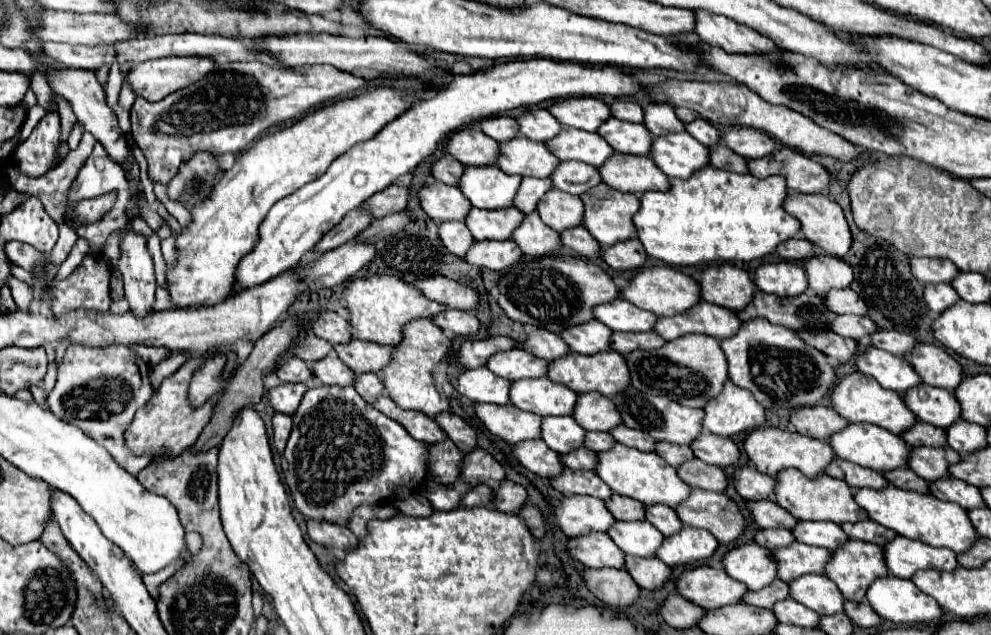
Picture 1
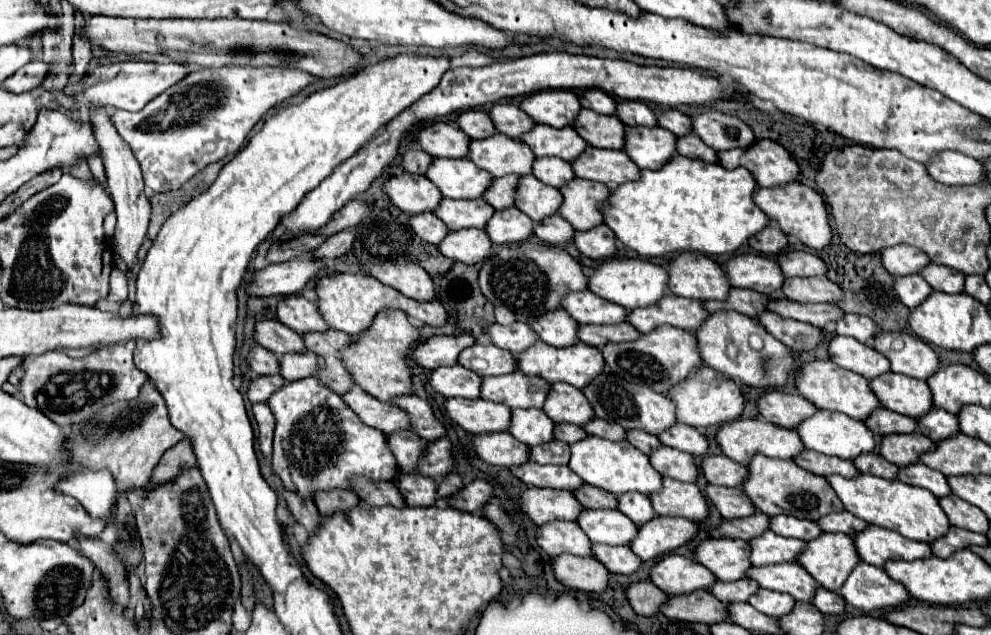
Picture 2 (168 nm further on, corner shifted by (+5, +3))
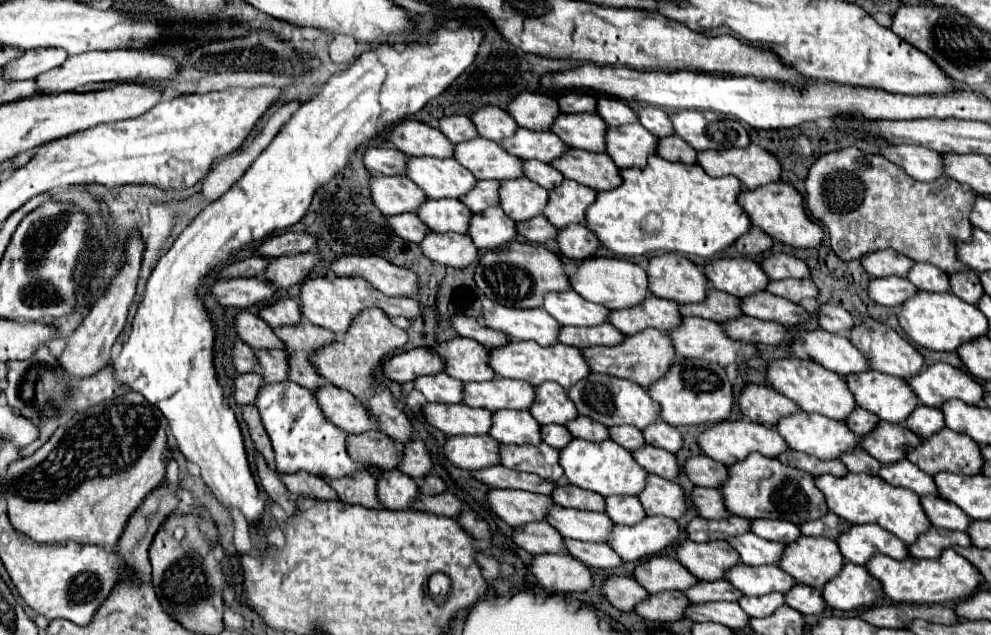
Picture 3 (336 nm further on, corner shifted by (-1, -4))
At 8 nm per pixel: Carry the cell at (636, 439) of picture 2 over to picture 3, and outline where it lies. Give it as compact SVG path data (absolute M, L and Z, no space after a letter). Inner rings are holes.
M612 426L610 438L630 452L634 452L646 444L646 440L642 438L642 430L638 430L636 426Z

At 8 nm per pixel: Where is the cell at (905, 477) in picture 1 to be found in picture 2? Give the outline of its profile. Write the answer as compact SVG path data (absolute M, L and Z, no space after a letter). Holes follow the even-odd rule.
M872 451L872 453L866 453L866 455L858 455L854 459L854 465L860 473L870 473L870 475L876 475L876 477L884 477L884 479L896 479L896 473L898 473L898 467L888 463L878 451Z

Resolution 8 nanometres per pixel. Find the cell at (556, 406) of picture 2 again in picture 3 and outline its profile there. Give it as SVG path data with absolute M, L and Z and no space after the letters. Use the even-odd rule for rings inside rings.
M544 382L536 386L536 400L530 408L530 414L546 424L566 424L578 416L574 402L570 402L566 390L554 382Z

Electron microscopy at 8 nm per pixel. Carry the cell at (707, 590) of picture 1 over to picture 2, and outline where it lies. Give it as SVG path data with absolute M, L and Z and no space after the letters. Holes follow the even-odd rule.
M668 553L650 569L650 581L666 595L684 595L696 589L708 589L716 577L694 559Z

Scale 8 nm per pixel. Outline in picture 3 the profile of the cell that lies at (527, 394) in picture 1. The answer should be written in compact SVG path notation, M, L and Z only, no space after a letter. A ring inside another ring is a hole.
M494 378L490 382L466 382L464 404L488 410L530 410L534 404L534 386L526 380Z

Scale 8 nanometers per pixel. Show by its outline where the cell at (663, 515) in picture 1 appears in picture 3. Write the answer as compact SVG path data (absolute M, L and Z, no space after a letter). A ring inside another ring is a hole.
M610 496L606 498L606 514L616 522L616 524L626 524L634 526L638 524L646 512L642 510L642 504L638 502L638 496Z

